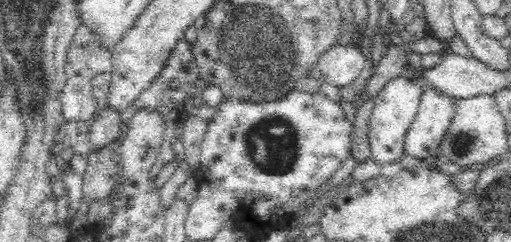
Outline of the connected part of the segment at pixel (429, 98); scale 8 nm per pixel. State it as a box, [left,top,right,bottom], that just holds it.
[402,88,456,160]

